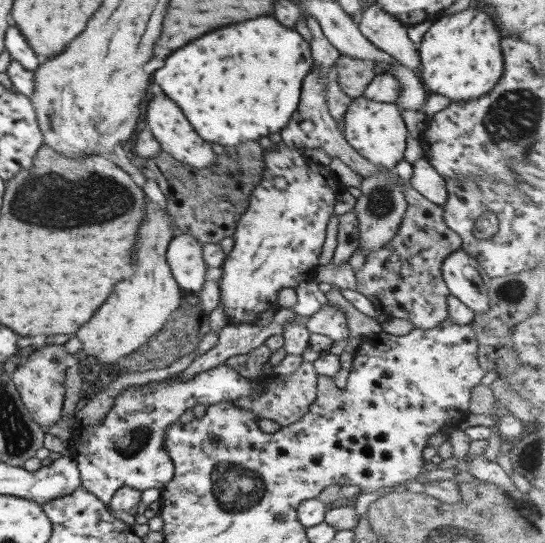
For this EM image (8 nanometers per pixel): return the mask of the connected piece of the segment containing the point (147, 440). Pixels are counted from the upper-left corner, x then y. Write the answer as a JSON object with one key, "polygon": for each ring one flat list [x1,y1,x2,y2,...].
{"polygon":[[220,364,212,369,204,370,196,373,189,380,181,380,176,374,169,379,163,381,152,381,141,385,140,387,128,387,122,395,118,395,114,399,114,406,104,418,95,426,87,426,82,429,82,433,76,442,76,453,73,458,76,460,79,474,81,477,81,486,93,493,100,501,107,506,117,489,124,486,130,486,138,491,145,489,158,488,164,489,174,475,175,465,171,460,170,454,165,447,165,437,167,429,171,423,180,419,180,416,188,409,202,404,206,408,222,402,233,402,242,397,248,399,256,399,261,389,268,387,265,379,246,379,239,375,232,367,226,364]]}

